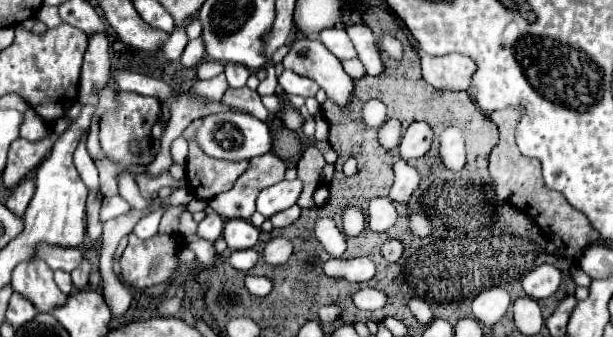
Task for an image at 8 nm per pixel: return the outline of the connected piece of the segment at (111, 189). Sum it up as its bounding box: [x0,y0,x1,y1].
[97,91,159,197]

